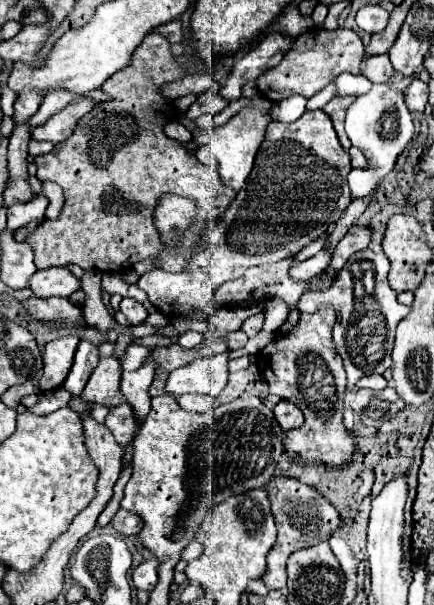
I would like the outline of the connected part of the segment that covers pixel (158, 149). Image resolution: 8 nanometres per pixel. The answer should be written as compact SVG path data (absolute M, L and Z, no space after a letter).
M148 34L144 42L136 48L130 66L112 74L102 86L102 92L110 94L112 100L96 104L84 118L80 118L74 134L64 142L56 144L50 154L38 156L38 180L56 182L64 190L64 208L58 220L44 220L38 228L28 234L26 242L34 250L36 268L50 266L66 266L75 264L82 270L100 270L100 272L122 272L132 268L138 260L146 256L156 256L162 250L160 234L152 224L152 212L162 194L174 192L178 196L190 198L198 204L198 224L190 230L192 240L184 242L184 246L176 252L176 258L168 258L168 252L162 258L162 268L168 272L180 272L188 266L200 238L204 238L206 228L216 222L228 204L232 204L236 192L220 182L216 170L202 164L186 146L178 140L172 140L164 134L164 126L174 118L174 104L170 98L162 94L162 88L170 82L178 82L186 78L190 72L174 60L170 50L170 42L162 34Z

